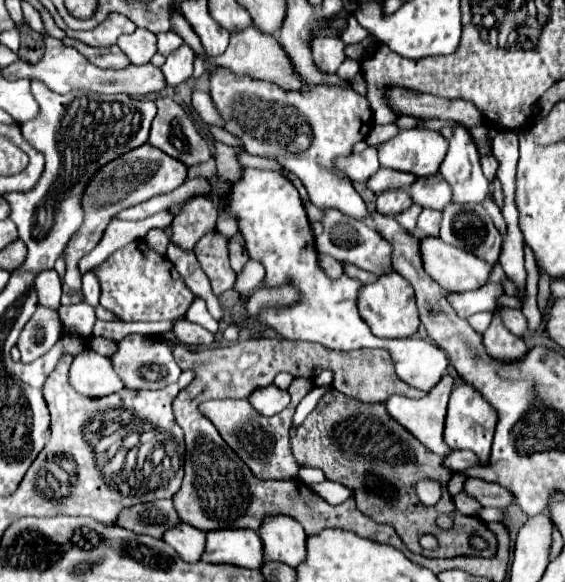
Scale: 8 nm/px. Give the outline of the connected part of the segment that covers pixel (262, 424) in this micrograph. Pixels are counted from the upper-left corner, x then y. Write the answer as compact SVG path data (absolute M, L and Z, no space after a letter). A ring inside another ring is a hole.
M298 377L292 381L292 387L290 387L292 401L284 409L284 421L280 419L278 423L272 421L274 417L264 417L258 411L254 411L254 407L246 399L204 401L200 403L200 413L214 423L220 437L236 451L236 455L240 455L240 459L252 469L252 473L258 479L296 479L298 463L294 461L292 451L290 451L290 421L292 421L296 405L306 393L312 391L312 387L314 387L312 379ZM274 425L278 425L278 429L274 429Z

